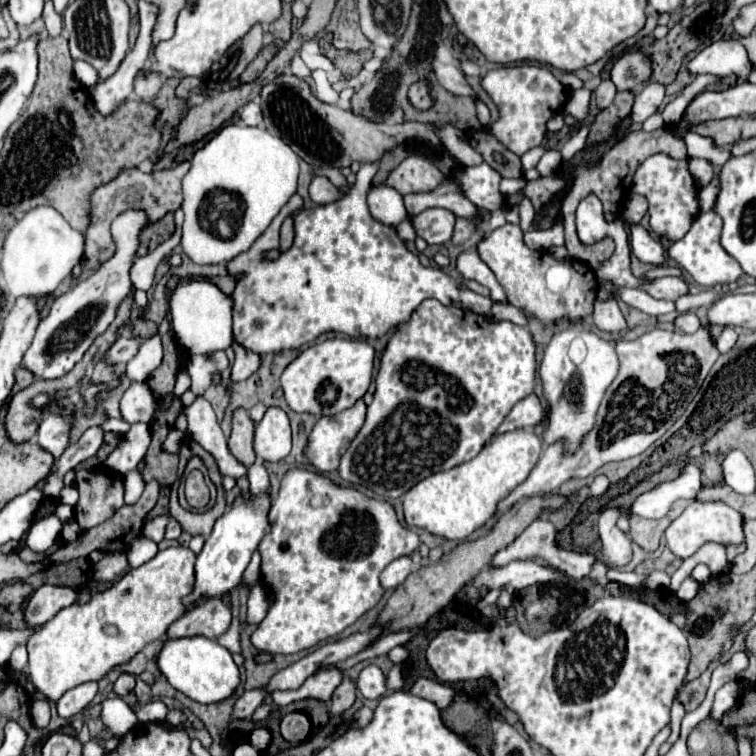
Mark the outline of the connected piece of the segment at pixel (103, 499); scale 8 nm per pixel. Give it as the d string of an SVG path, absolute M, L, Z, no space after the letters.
M78 470L76 488L80 492L80 500L76 504L76 522L82 530L102 524L114 516L120 506L124 506L124 478L116 472L98 474L94 470Z

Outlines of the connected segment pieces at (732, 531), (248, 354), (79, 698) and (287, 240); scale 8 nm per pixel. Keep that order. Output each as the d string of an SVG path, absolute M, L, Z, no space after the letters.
M692 502L666 530L666 542L668 548L678 556L678 558L688 558L692 556L700 546L706 542L716 542L722 546L728 544L742 544L744 542L744 530L742 530L742 514L734 510L732 506L724 502Z
M236 342L232 344L232 348L236 352L236 360L234 360L234 366L232 366L232 380L242 382L242 380L252 376L260 368L262 356L252 352L252 350L246 350L244 346L240 346Z
M92 682L80 684L80 686L68 690L58 700L58 716L64 720L74 718L76 714L80 714L90 704L90 700L96 696L96 692L98 692L98 684L92 684Z
M286 218L280 230L280 250L286 252L292 246L294 240L294 226L292 226L292 218Z

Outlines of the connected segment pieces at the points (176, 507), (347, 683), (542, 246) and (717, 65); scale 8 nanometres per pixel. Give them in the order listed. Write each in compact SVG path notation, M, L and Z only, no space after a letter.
M180 478L177 479L174 484L170 487L170 500L168 514L174 520L180 522L180 526L184 528L184 532L196 536L208 536L212 532L212 526L214 522L226 512L226 502L220 500L212 510L206 510L206 512L192 512L190 510L184 509L177 501L177 493L180 485Z
M344 676L342 684L334 690L332 700L330 700L330 712L332 714L340 714L344 710L348 710L356 700L356 682L348 676Z
M557 223L547 230L532 228L524 232L524 244L532 250L550 250L552 246L563 246L565 239L562 223Z
M738 40L712 42L688 64L688 70L694 74L738 74L738 82L746 82L750 68L752 64L748 60L746 48Z

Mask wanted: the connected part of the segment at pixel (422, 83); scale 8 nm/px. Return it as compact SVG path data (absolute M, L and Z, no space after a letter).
M418 80L410 86L410 92L408 92L408 98L410 98L410 104L416 108L416 110L430 110L432 104L434 104L434 98L428 90L428 82L426 80Z

